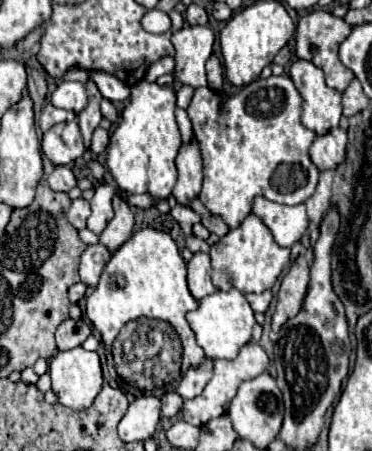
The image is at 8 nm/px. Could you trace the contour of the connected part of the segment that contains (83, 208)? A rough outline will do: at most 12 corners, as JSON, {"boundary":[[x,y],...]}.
{"boundary":[[83,197],[75,199],[67,211],[67,221],[75,229],[83,229],[89,203]]}

